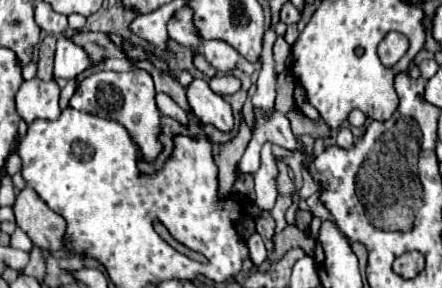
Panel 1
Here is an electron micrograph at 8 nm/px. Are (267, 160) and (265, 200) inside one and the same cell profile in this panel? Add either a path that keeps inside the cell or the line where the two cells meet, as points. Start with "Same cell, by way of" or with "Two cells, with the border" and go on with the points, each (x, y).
Same cell, by way of (264, 180)

